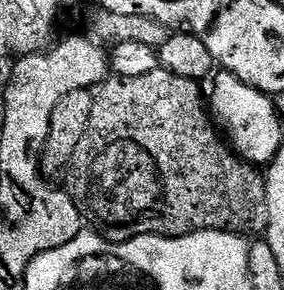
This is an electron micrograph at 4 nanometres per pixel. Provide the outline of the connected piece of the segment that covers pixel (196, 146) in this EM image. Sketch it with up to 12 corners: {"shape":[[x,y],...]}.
{"shape":[[111,76],[68,169],[106,241],[265,235],[203,87]]}

